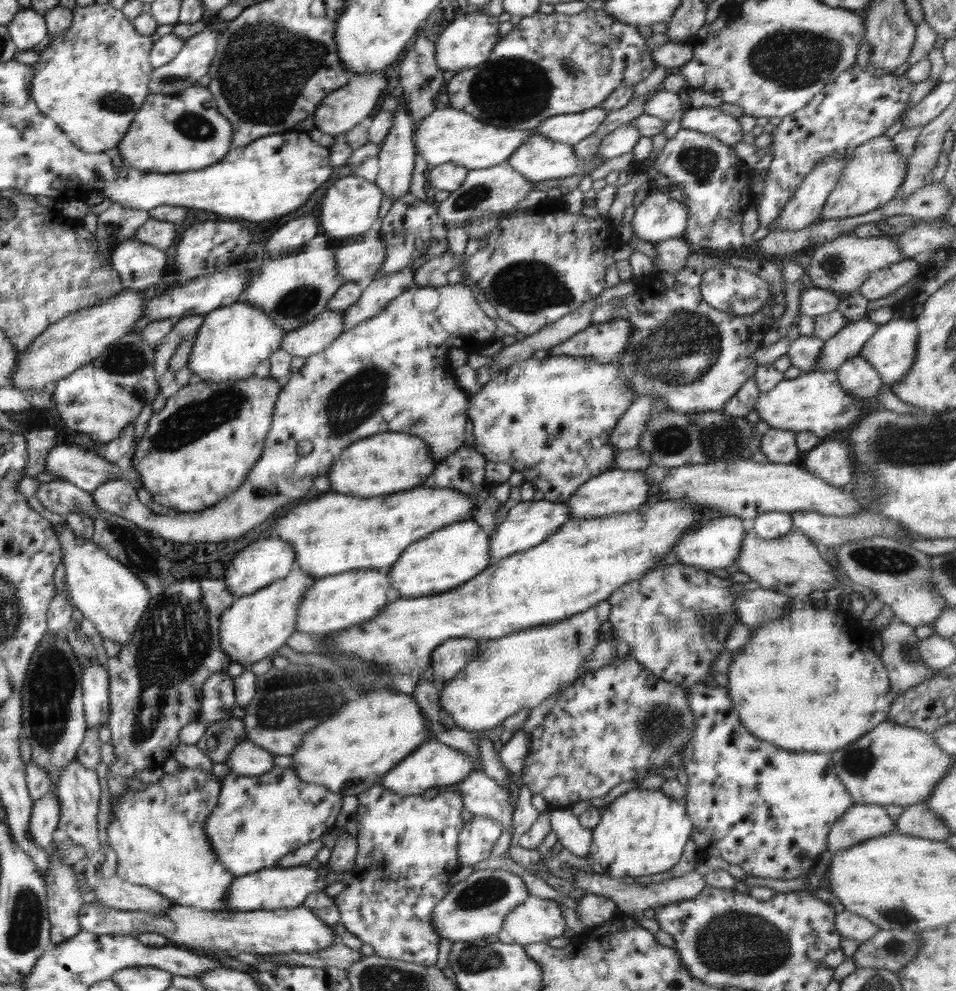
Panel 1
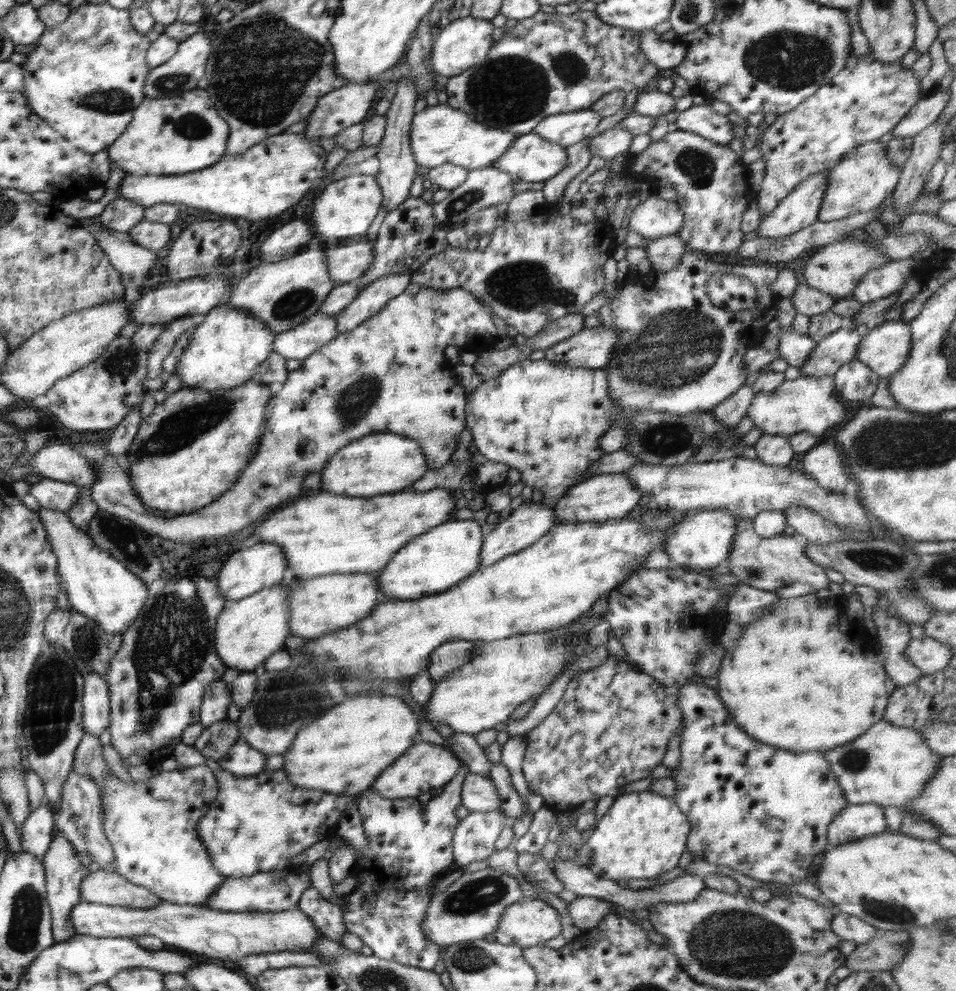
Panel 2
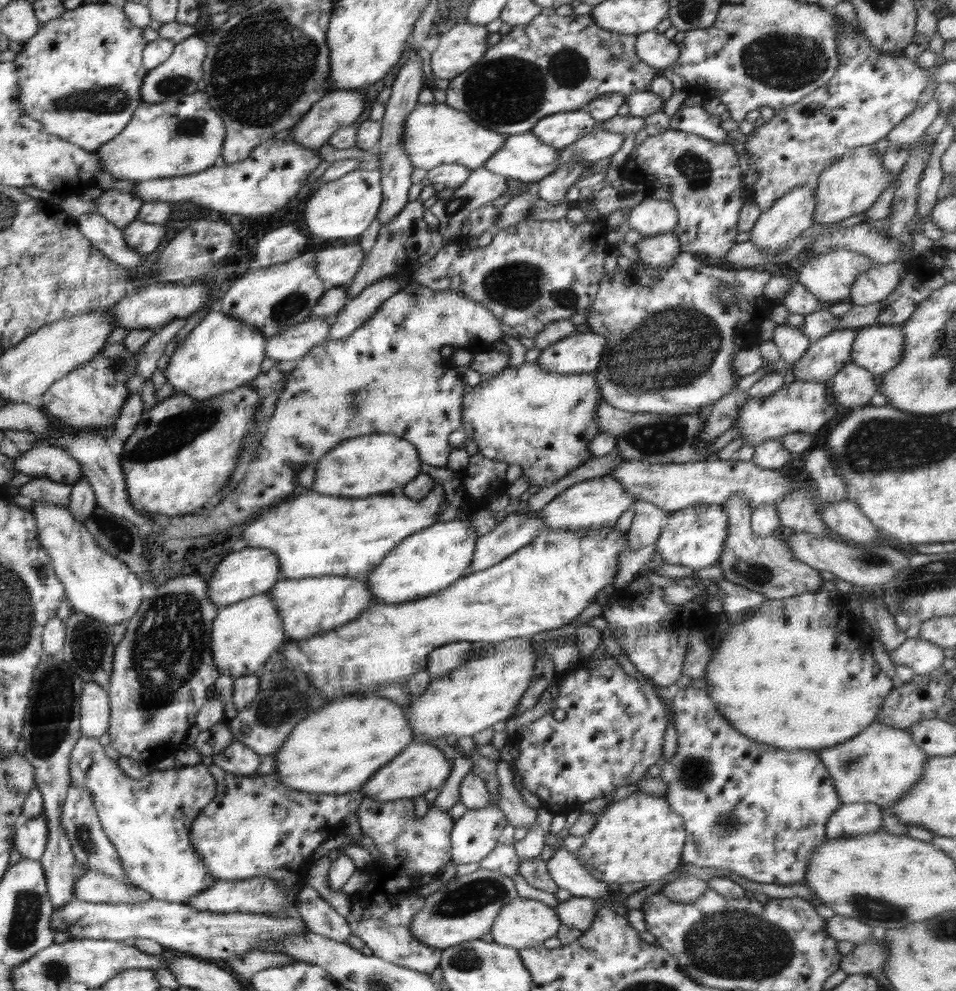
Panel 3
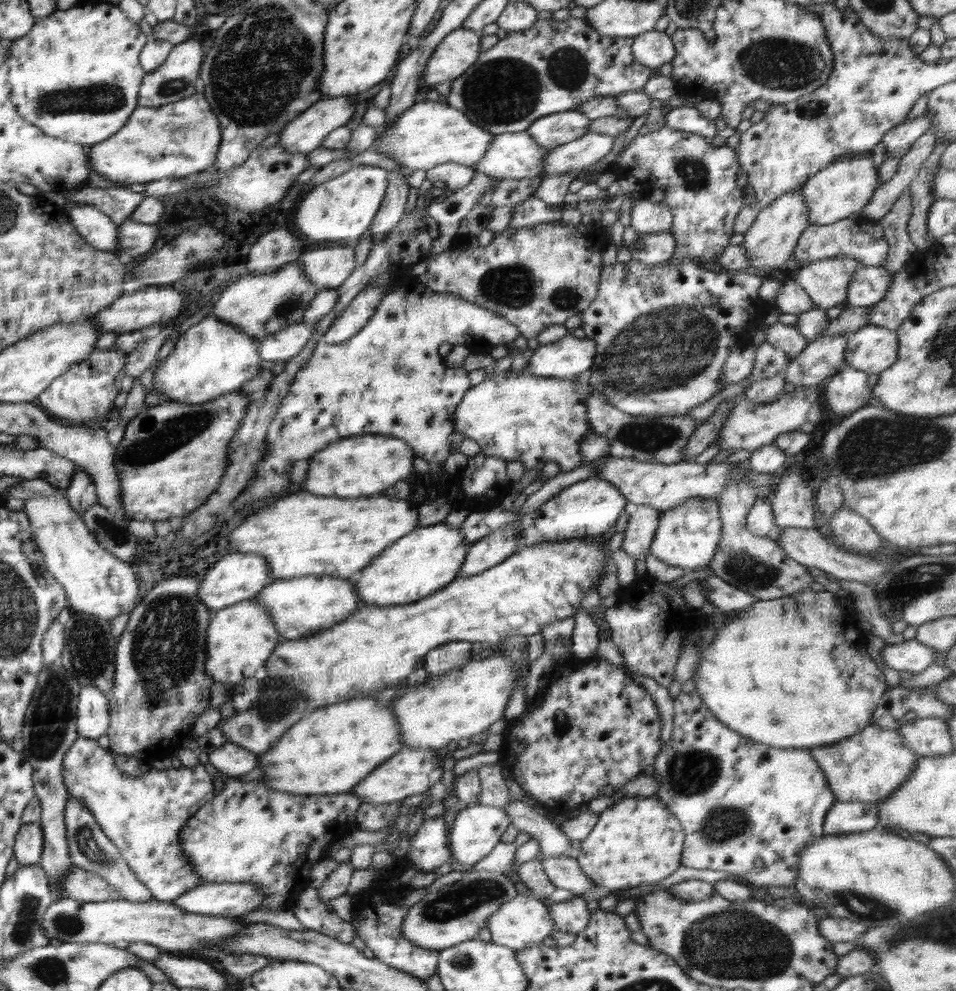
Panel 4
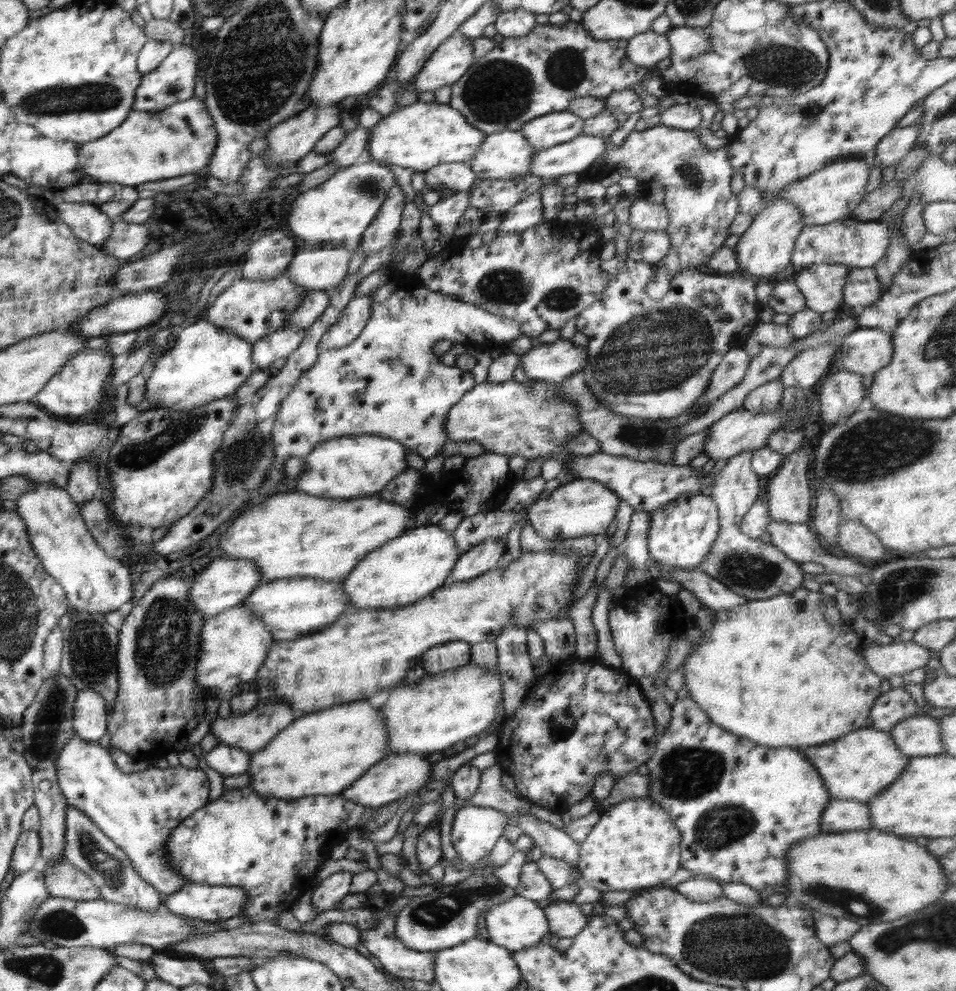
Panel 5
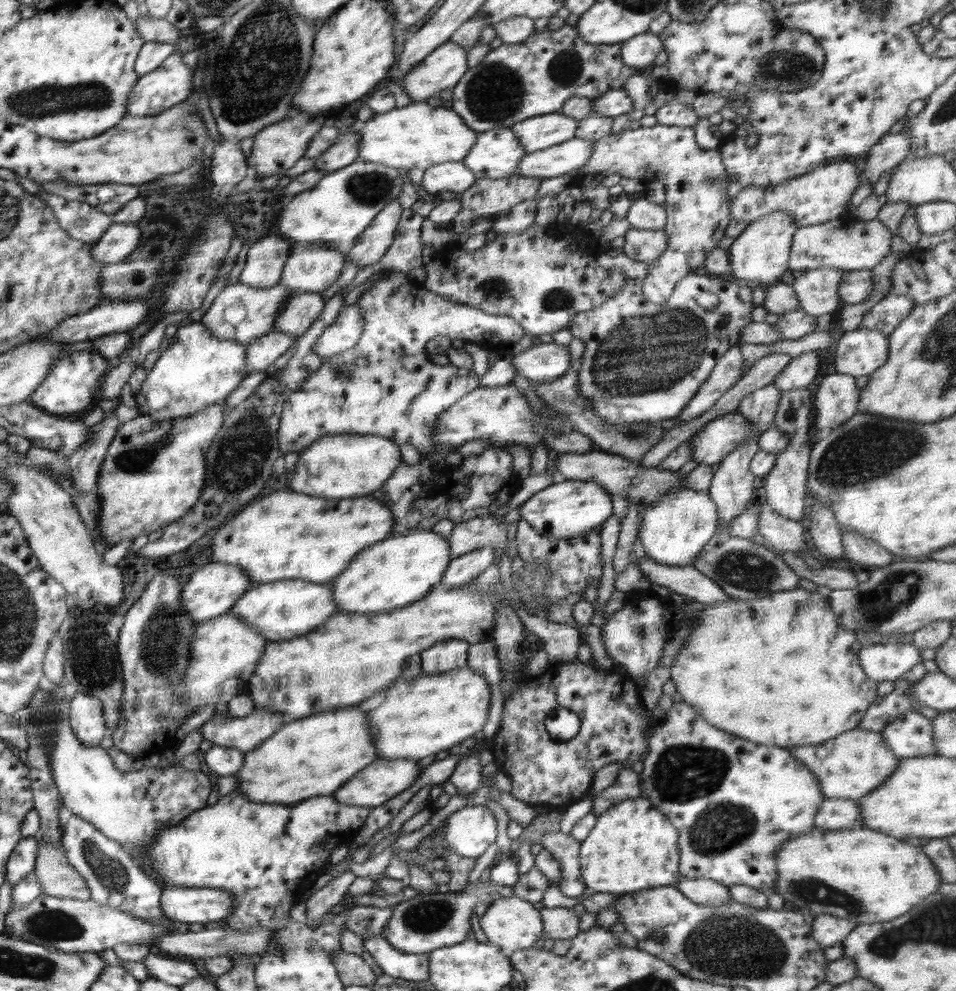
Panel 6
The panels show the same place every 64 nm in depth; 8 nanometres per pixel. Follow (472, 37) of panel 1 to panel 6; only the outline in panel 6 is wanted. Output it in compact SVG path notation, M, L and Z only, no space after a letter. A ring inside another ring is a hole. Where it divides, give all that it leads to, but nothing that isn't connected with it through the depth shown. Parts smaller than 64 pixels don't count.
M448 40L435 49L429 56L426 56L422 63L412 72L408 72L402 80L406 96L410 96L411 102L424 101L431 96L439 96L440 91L452 89L468 70L468 52L466 48L459 46L456 41Z

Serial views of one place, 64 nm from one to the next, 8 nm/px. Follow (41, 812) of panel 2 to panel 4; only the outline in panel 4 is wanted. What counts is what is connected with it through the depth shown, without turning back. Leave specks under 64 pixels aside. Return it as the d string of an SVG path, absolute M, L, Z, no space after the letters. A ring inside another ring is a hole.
M40 822L21 825L16 833L14 852L19 866L35 864L41 859L44 833Z

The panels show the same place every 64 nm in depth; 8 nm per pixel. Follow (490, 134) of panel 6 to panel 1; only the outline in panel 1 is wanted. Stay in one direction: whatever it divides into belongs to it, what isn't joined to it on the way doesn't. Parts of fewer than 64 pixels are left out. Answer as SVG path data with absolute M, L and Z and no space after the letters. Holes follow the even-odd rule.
M536 134L532 138L528 138L520 148L517 148L511 158L506 160L506 163L512 169L520 171L520 174L524 175L526 179L537 182L552 178L574 176L574 174L584 174L584 172L591 173L598 166L602 166L604 161L604 157L599 152L586 157L586 159L578 159L571 144L556 142L540 134Z

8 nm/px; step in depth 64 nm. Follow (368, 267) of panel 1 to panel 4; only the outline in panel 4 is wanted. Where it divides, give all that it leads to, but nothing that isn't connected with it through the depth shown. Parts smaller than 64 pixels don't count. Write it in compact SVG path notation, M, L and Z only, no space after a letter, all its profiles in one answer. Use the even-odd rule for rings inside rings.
M330 246L310 248L300 254L300 265L304 267L306 279L310 279L319 291L335 289L357 267L354 247Z

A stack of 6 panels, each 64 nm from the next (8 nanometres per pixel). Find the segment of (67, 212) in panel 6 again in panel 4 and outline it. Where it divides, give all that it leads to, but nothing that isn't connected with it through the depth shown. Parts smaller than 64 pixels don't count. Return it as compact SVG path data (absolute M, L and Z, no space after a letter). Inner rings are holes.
M67 206L66 211L70 215L70 223L81 233L82 237L89 241L94 248L118 254L118 227L106 214L102 214L93 206Z

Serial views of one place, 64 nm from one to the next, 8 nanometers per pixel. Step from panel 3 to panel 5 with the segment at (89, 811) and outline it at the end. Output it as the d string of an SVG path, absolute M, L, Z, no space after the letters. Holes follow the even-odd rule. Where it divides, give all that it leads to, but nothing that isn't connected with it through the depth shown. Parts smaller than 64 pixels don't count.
M68 806L67 809L64 858L91 877L94 885L99 889L102 900L124 904L129 908L135 906L135 908L138 907L145 912L155 910L158 904L162 903L160 895L136 873L130 858L126 856L126 852L111 838L108 838L88 815L74 806Z

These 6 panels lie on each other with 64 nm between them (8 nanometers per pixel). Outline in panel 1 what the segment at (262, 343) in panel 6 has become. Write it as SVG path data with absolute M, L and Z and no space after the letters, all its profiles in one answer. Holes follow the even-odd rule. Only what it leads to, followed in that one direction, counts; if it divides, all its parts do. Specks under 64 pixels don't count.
M326 310L308 324L296 330L286 331L280 342L280 349L290 352L292 356L306 358L322 352L344 331L344 312Z

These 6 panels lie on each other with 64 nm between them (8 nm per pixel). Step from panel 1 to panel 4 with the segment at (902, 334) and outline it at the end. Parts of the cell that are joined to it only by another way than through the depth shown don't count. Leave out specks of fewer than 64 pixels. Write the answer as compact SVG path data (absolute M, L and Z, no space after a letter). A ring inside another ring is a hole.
M866 325L848 335L844 356L844 365L880 374L898 358L898 333L894 329Z

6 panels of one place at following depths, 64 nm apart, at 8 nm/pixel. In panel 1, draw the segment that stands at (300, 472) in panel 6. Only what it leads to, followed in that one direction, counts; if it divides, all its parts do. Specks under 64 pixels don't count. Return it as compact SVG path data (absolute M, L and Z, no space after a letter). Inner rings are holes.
M384 432L360 439L342 450L340 456L329 468L326 477L330 479L330 490L356 496L390 495L392 492L407 491L419 486L439 466L433 458L428 443L418 436L404 432Z

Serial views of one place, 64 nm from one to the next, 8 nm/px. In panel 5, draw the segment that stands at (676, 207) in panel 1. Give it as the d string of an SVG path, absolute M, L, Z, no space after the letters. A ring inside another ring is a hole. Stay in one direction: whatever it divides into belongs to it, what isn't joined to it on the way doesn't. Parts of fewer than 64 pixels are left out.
M646 199L633 200L629 215L630 226L640 231L665 231L669 224L668 209Z

